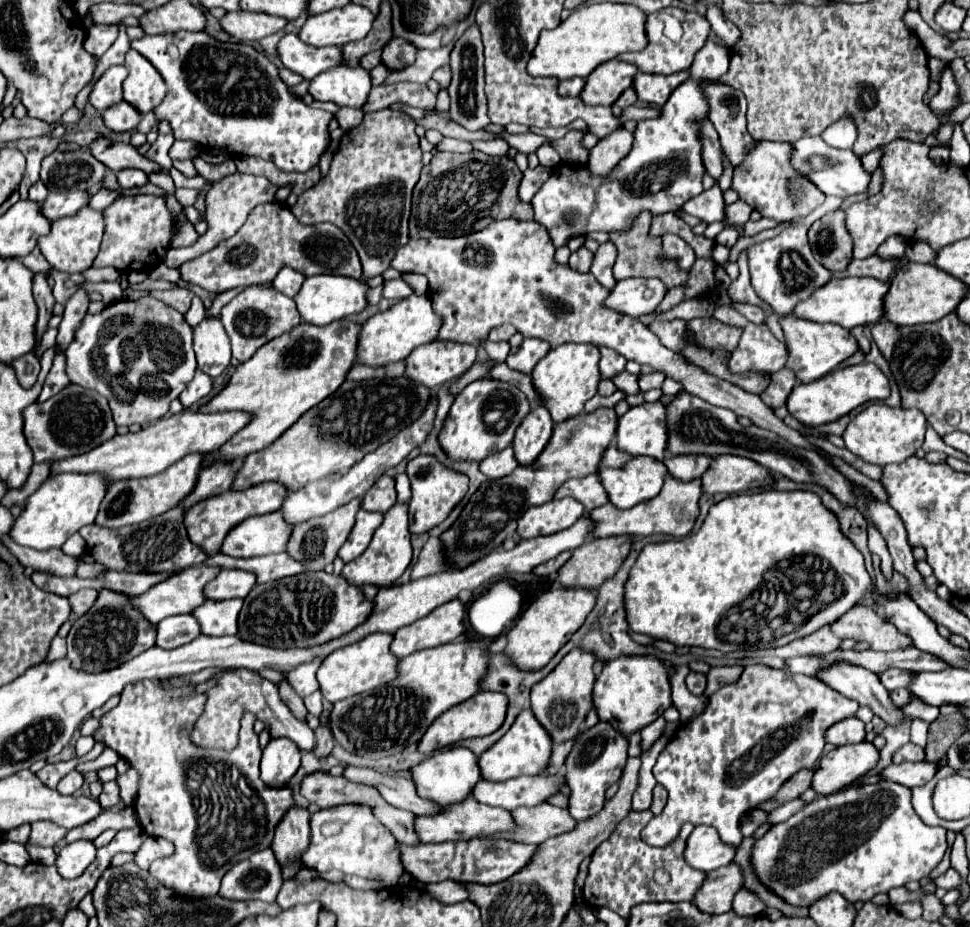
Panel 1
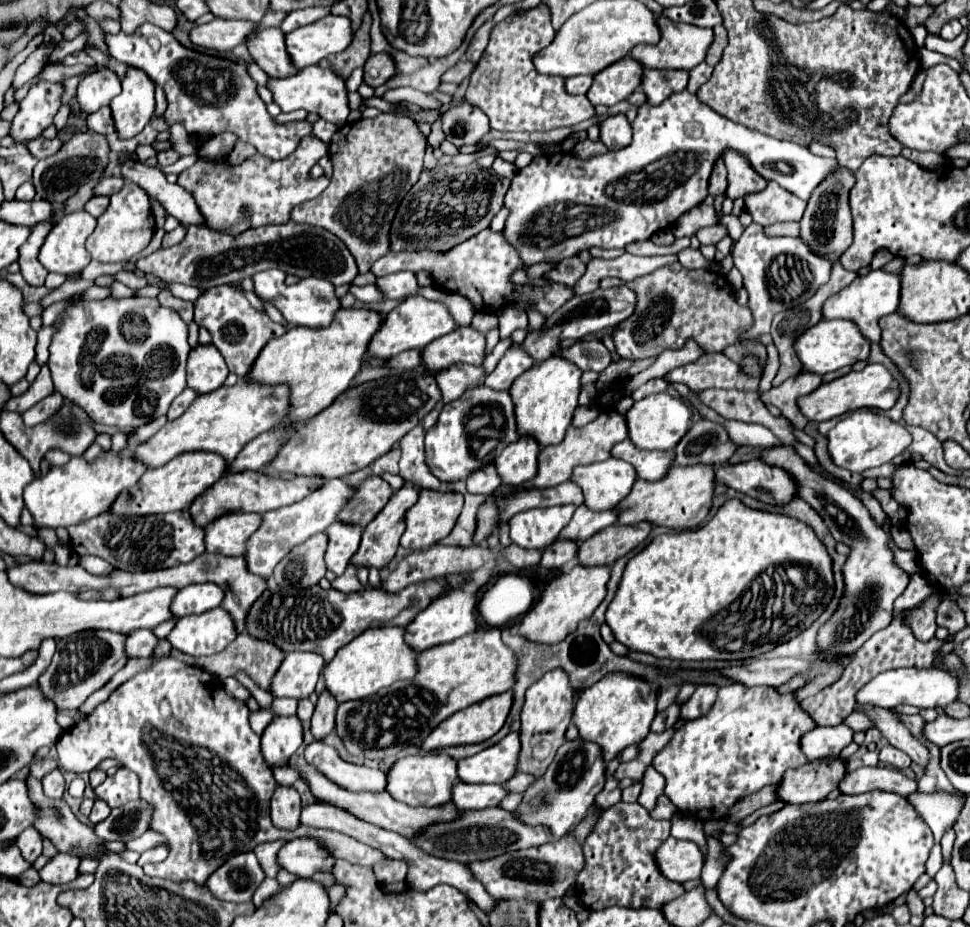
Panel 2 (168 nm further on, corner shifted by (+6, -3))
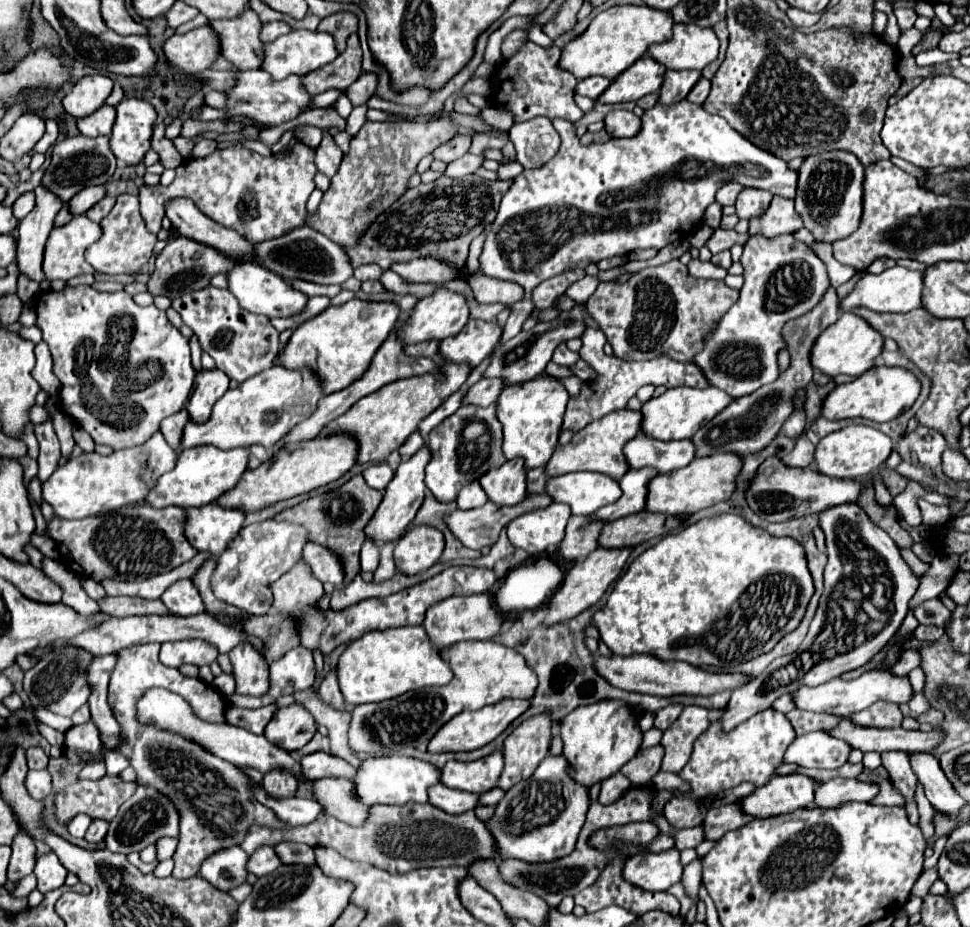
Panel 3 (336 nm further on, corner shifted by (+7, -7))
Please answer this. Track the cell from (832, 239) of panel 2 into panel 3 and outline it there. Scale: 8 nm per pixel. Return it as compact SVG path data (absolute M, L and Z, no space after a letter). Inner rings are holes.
M826 151L810 155L798 169L796 211L804 219L804 227L814 233L818 241L834 243L852 235L862 215L862 179L864 165L850 151Z

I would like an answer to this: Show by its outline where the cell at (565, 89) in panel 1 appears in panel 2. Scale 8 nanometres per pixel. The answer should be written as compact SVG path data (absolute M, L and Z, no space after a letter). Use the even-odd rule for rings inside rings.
M589 75L569 77L569 79L565 81L565 91L567 91L569 95L581 95L581 93L587 93L587 91L589 91L591 83L593 83L593 77L589 77Z

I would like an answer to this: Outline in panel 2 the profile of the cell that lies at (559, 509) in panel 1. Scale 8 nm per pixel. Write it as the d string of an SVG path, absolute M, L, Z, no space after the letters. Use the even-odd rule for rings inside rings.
M573 505L521 511L509 521L511 541L523 549L543 549L557 539L561 529L571 521L573 511Z

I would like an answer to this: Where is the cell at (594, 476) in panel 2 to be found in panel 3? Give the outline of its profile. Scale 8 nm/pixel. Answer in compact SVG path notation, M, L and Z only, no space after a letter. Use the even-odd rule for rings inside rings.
M590 471L550 477L544 491L554 503L570 505L572 515L592 515L622 495L618 481Z

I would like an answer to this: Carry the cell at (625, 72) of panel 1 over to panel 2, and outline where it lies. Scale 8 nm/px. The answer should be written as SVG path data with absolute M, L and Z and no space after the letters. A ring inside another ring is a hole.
M627 55L619 59L619 63L607 67L607 71L599 71L599 75L593 75L593 85L587 93L587 99L591 101L591 105L607 107L625 101L641 83L641 75L643 67Z

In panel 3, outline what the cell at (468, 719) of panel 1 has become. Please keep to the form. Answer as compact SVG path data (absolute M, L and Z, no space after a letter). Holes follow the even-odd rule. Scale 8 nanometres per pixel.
M506 699L506 701L498 701L494 705L486 705L478 711L462 711L462 713L454 715L454 719L450 719L446 725L440 727L440 731L430 739L428 751L430 753L458 753L458 751L478 749L478 747L494 741L528 707L530 707L530 701L526 701L526 699Z

